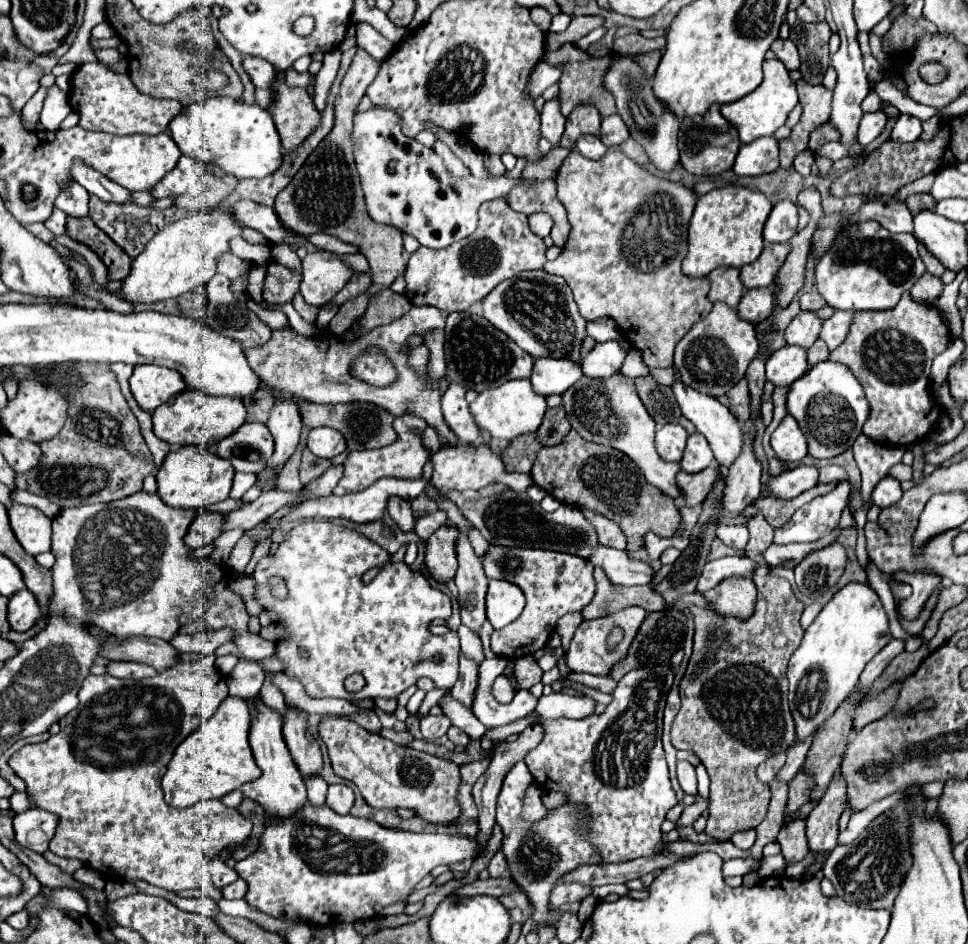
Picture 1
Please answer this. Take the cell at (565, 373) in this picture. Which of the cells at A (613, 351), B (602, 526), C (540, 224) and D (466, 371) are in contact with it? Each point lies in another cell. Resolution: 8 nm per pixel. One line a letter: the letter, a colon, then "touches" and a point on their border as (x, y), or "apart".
A: touches (581, 367)
B: apart
C: apart
D: touches (532, 368)

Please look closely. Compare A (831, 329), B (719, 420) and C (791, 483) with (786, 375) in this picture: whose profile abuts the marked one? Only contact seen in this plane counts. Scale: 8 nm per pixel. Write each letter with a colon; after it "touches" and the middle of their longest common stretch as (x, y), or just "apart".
A: apart
B: apart
C: apart

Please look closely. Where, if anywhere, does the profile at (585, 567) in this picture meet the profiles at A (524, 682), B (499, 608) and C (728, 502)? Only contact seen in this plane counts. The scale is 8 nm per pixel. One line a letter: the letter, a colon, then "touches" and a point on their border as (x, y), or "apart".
A: touches (523, 656)
B: touches (523, 595)
C: apart

